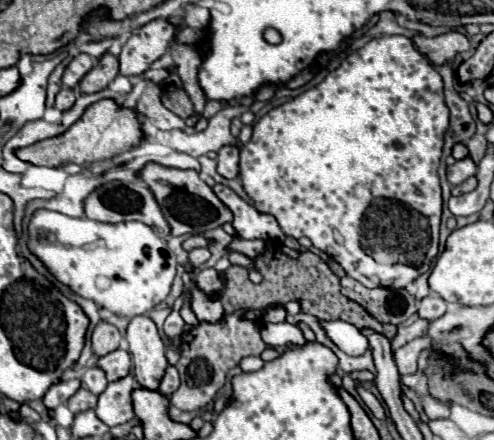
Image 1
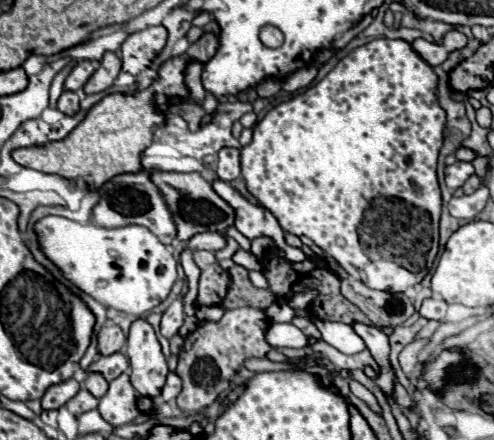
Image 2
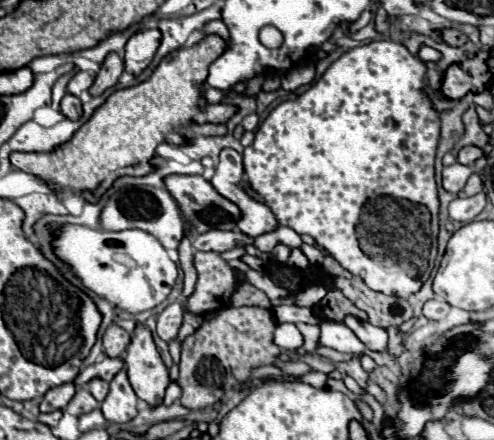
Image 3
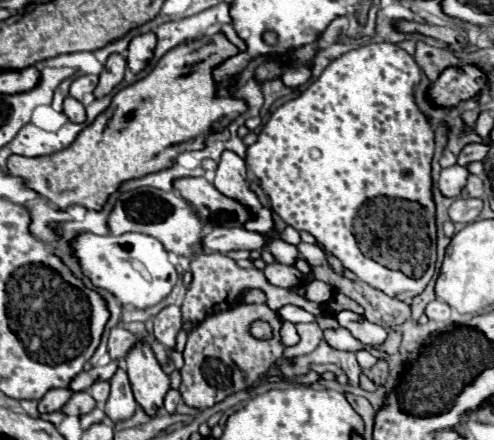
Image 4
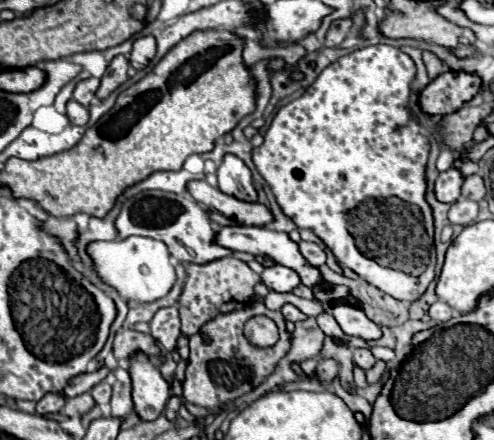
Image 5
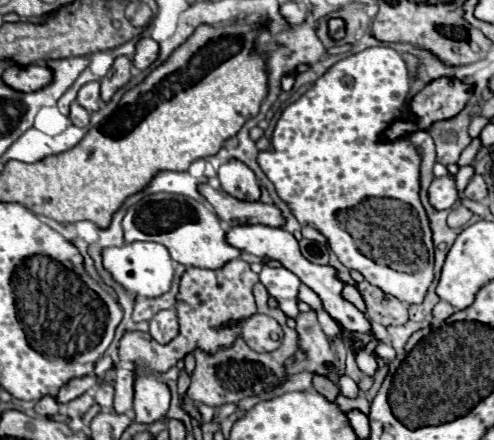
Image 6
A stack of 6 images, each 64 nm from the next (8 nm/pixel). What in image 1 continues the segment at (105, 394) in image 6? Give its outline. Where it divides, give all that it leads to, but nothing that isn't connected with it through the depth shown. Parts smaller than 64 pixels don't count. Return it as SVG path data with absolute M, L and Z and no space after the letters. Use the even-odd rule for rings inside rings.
M92 366L92 368L86 368L84 374L82 374L82 384L94 392L94 394L100 394L104 392L104 388L108 386L108 380L106 380L106 374L102 368L98 366Z

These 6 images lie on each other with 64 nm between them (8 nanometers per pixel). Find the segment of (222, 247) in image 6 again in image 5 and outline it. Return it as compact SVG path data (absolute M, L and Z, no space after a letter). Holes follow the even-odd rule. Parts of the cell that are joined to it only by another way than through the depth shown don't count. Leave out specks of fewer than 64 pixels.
M162 190L140 192L138 196L122 202L120 214L114 226L118 230L118 238L146 236L146 238L164 242L168 252L180 262L196 262L196 264L204 262L206 264L206 262L232 254L226 248L212 244L212 236L216 236L216 232L212 230L208 212L204 212L204 208L200 208L200 204L192 200L192 196L182 196L182 194L172 194L172 192L162 192Z

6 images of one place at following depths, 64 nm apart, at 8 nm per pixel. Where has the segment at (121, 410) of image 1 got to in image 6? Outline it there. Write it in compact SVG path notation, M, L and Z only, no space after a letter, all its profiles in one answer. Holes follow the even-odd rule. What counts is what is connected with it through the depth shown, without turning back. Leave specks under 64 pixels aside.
M126 368L116 370L116 384L114 384L114 412L126 414L132 410L134 398L134 372Z

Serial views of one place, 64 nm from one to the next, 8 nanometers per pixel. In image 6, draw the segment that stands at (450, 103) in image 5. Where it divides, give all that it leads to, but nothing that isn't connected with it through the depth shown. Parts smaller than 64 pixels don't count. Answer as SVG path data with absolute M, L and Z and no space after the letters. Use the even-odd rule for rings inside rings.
M436 78L432 82L428 82L414 98L412 98L412 112L416 114L416 122L406 122L406 120L398 120L394 122L388 132L386 138L394 140L400 136L406 136L408 132L414 132L418 128L428 128L438 120L446 120L456 116L466 102L470 100L474 92L472 84L466 84L458 78Z

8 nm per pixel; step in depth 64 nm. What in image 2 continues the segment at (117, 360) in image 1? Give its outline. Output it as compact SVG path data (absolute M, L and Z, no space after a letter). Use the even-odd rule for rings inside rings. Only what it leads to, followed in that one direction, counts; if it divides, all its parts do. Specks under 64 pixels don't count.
M116 352L116 354L110 354L110 356L100 356L96 362L90 364L88 372L100 372L100 374L104 374L104 378L108 382L112 382L122 372L126 372L128 366L130 366L128 358L122 352Z

